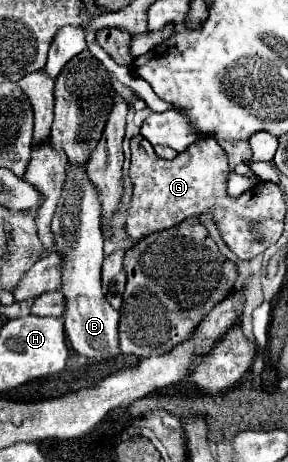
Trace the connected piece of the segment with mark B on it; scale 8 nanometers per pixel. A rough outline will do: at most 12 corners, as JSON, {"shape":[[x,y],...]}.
{"shape":[[67,168],[51,222],[63,254],[71,348],[119,356],[119,312],[101,290],[101,204]]}

